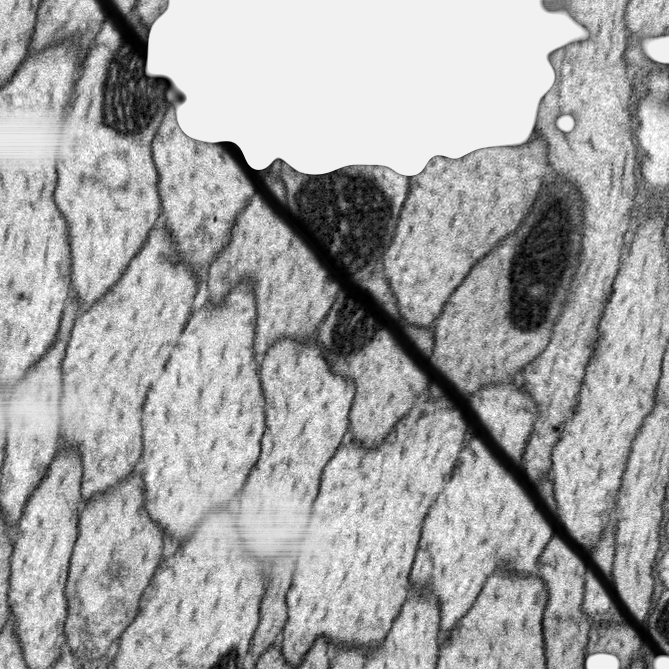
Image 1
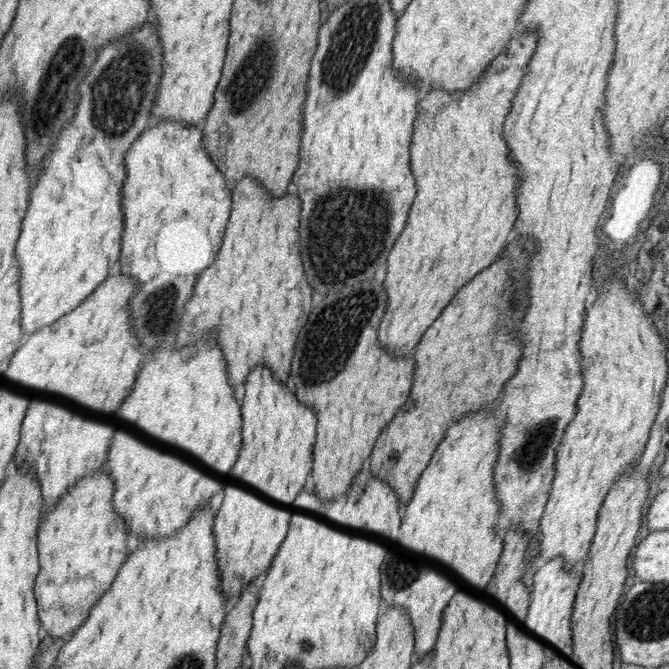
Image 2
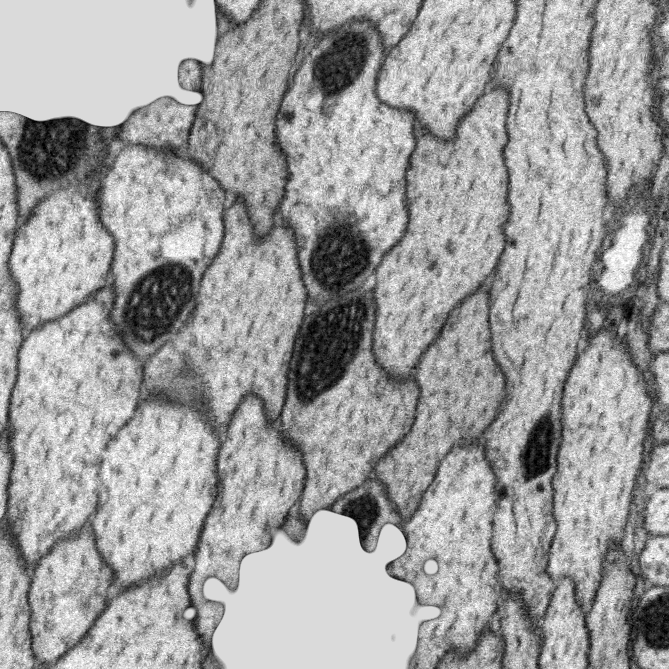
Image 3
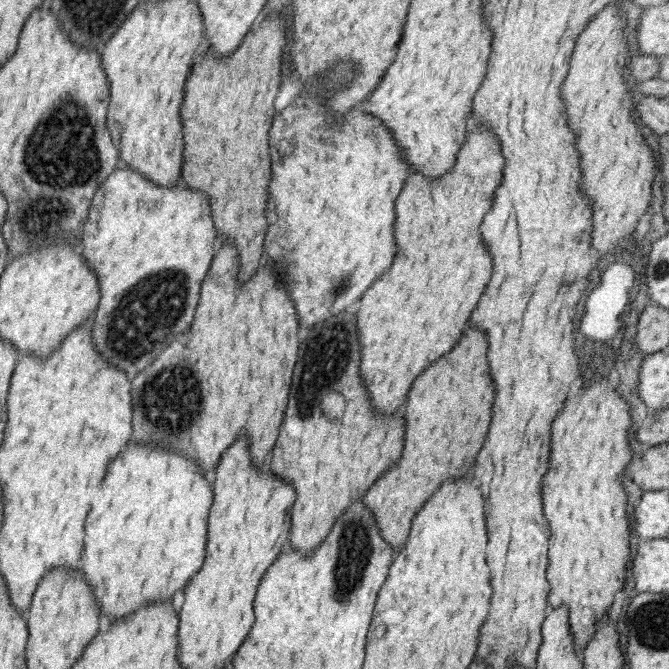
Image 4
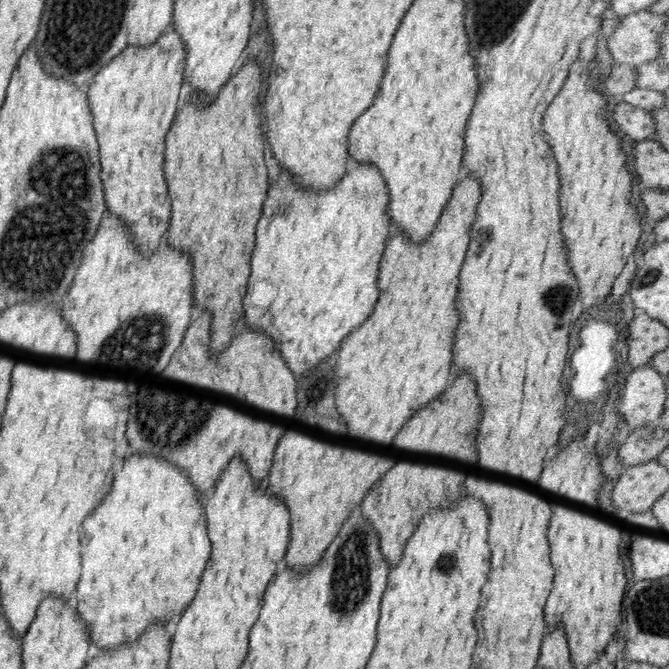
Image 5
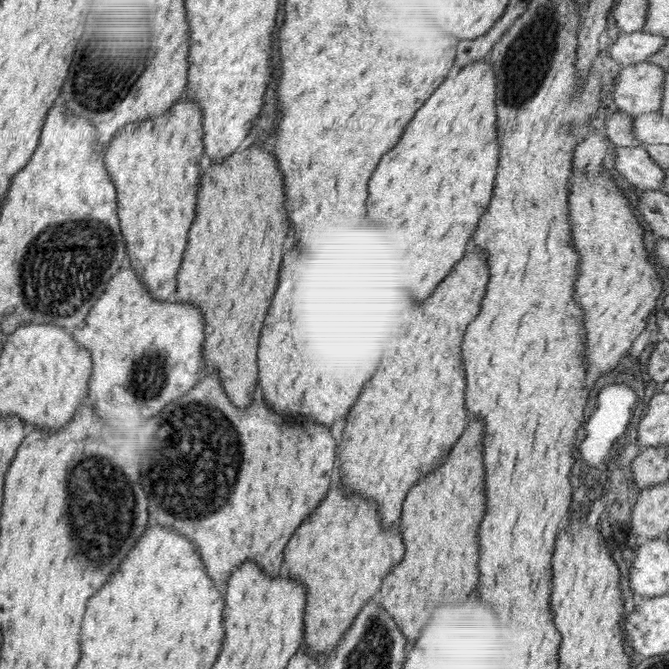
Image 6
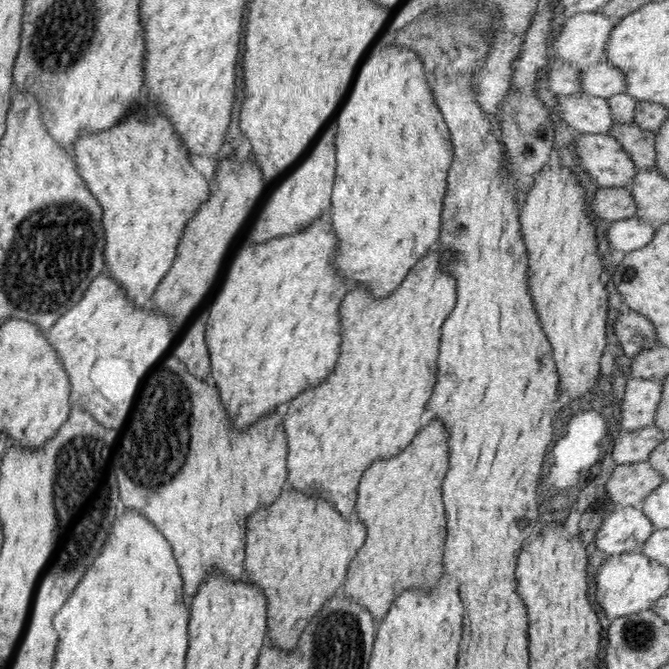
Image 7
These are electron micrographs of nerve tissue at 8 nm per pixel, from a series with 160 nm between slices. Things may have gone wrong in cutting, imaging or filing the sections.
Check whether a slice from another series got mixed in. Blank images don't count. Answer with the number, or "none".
none

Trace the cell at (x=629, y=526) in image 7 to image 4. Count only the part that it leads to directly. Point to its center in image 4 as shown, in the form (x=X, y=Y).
(x=656, y=513)

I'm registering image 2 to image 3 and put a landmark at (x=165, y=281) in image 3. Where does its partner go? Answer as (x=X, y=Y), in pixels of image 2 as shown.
(x=161, y=296)

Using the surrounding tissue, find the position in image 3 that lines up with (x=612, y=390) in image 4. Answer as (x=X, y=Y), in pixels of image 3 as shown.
(x=612, y=390)

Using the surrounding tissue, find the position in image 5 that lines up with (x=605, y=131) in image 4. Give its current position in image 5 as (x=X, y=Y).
(x=603, y=138)

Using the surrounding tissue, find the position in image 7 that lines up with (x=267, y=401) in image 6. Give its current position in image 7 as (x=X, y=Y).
(x=220, y=347)

